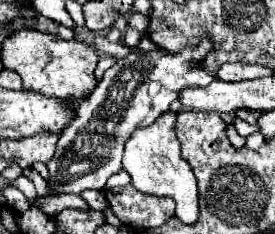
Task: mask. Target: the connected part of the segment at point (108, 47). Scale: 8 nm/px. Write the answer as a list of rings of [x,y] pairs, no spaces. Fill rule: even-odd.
[[[106,38],[105,42],[102,39],[99,39],[99,41],[95,42],[95,47],[99,52],[105,52],[105,54],[108,54],[116,59],[122,59],[126,57],[129,53],[138,51],[137,48],[129,48],[122,45],[120,42],[113,43]]]

